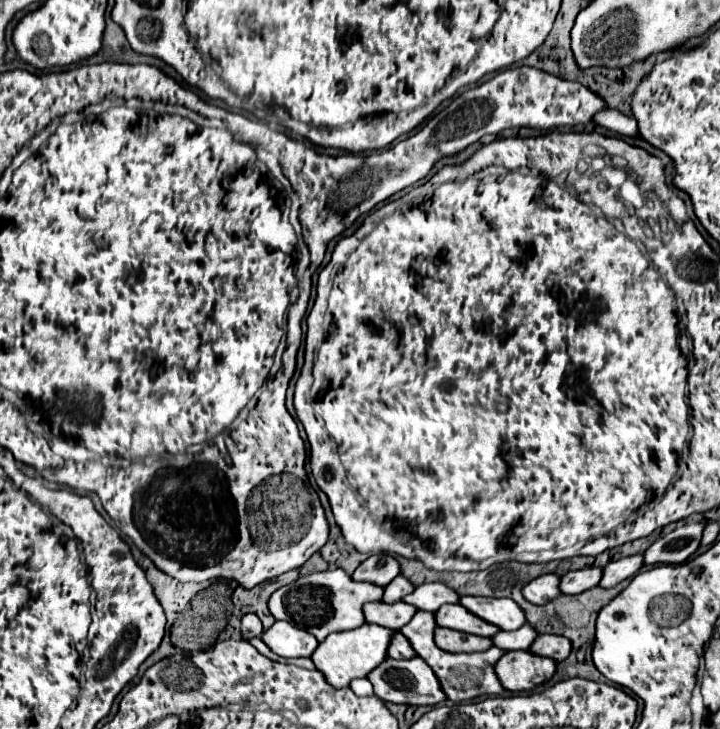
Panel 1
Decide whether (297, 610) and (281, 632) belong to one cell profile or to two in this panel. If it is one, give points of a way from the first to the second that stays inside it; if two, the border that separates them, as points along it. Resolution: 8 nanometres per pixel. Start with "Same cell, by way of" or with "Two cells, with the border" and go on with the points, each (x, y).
Two cells, with the border (277, 620), (286, 621), (293, 625), (293, 627), (307, 631), (307, 633), (314, 635), (317, 641), (320, 642)

